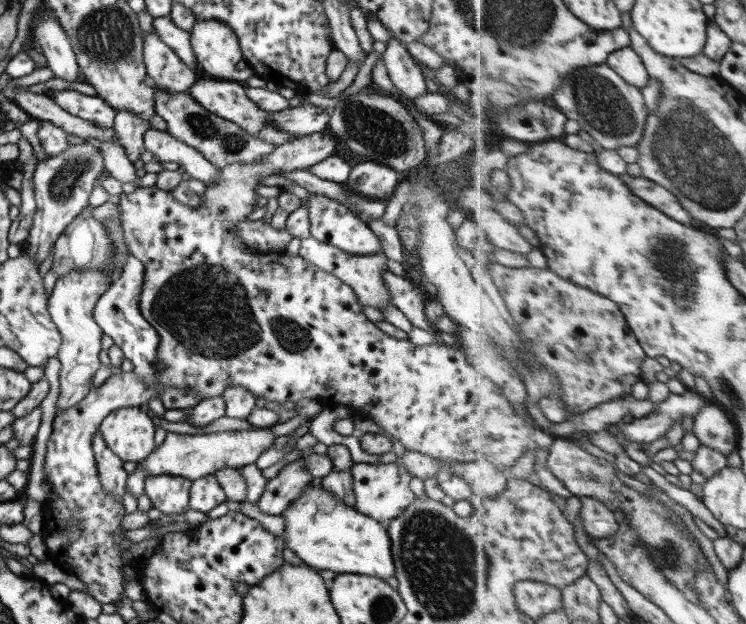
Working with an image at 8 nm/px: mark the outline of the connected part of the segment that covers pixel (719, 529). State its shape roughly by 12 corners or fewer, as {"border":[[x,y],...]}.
{"border":[[649,465],[642,472],[670,499],[728,537],[726,526],[715,518],[702,499],[689,490],[671,484]]}

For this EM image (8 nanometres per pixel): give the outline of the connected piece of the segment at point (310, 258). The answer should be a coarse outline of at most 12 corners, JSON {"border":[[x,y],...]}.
{"border":[[312,236],[299,255],[351,286],[361,305],[392,299],[383,251],[353,255]]}

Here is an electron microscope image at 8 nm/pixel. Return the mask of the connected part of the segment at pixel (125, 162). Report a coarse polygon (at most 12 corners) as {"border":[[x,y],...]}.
{"border":[[86,142],[99,149],[104,171],[116,180],[137,182],[136,168],[114,142]]}

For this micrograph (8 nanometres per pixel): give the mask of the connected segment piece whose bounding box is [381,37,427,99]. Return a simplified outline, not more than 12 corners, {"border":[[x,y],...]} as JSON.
{"border":[[391,37],[381,57],[406,98],[426,93],[423,66]]}

